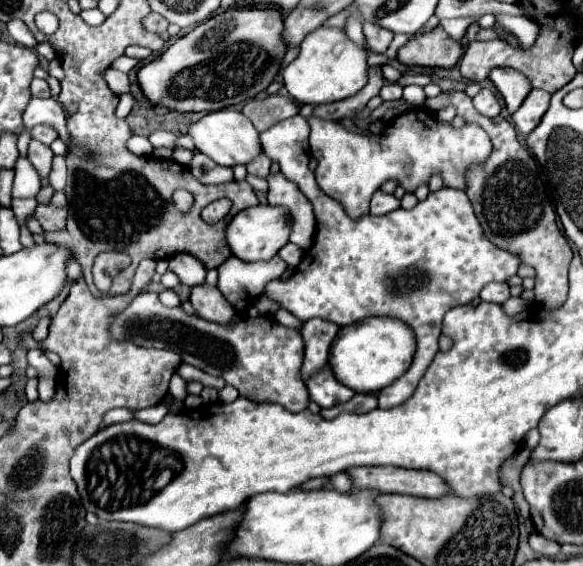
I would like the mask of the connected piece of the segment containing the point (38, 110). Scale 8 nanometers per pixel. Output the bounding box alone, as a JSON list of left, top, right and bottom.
[23,96,71,146]

